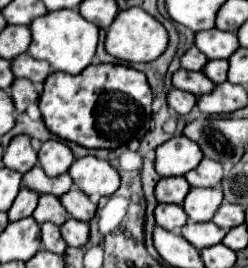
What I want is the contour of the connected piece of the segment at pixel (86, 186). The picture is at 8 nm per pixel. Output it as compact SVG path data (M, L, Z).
M86 156L74 160L68 174L74 184L90 196L92 202L98 204L102 196L112 196L120 188L120 174L110 166L108 160L100 160L96 156Z

